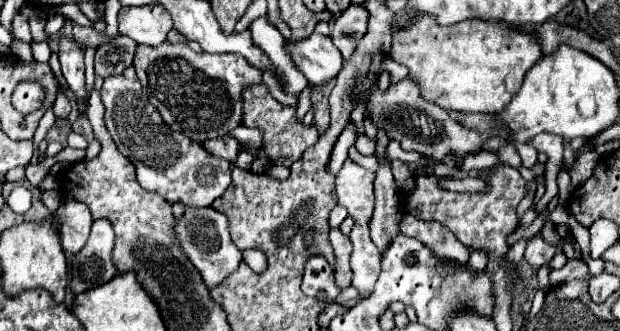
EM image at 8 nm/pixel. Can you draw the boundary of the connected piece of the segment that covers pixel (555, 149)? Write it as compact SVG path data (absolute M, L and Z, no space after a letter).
M541 133L539 137L527 141L527 145L531 145L533 149L537 149L537 153L545 153L547 155L547 171L545 171L545 195L541 197L541 201L537 203L537 211L541 211L555 195L557 195L557 173L561 171L563 165L563 139L559 135L553 133Z

